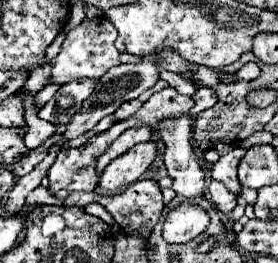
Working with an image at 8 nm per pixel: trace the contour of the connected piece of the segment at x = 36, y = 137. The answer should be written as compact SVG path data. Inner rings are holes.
M21 94L21 98L25 104L25 120L27 120L27 128L29 128L27 136L23 140L25 140L25 146L33 150L33 148L41 146L47 138L51 138L57 130L53 124L47 124L41 118L37 118L37 108L33 104L33 96Z

